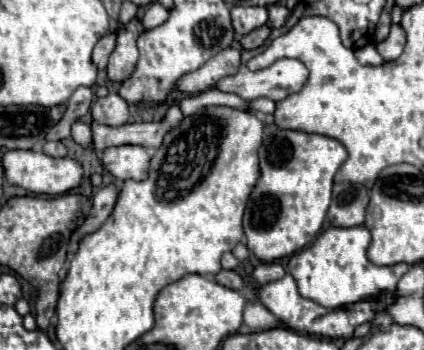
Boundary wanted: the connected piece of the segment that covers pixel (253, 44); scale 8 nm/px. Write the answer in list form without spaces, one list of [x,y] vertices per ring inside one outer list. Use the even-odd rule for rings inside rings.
[[[264,25],[264,27],[258,27],[256,31],[252,31],[252,33],[244,35],[244,37],[240,39],[242,49],[250,51],[250,49],[258,49],[258,47],[262,47],[262,45],[264,45],[264,41],[270,37],[270,31],[272,31],[272,29],[270,29],[268,25]]]

